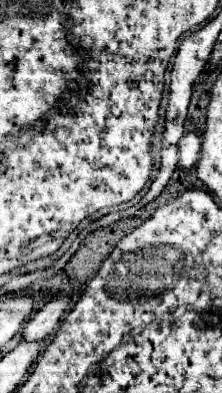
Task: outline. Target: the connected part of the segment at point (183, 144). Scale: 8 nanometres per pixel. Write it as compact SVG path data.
M188 132L179 142L178 166L182 170L190 170L198 160L198 152L200 152L200 136L196 132Z

